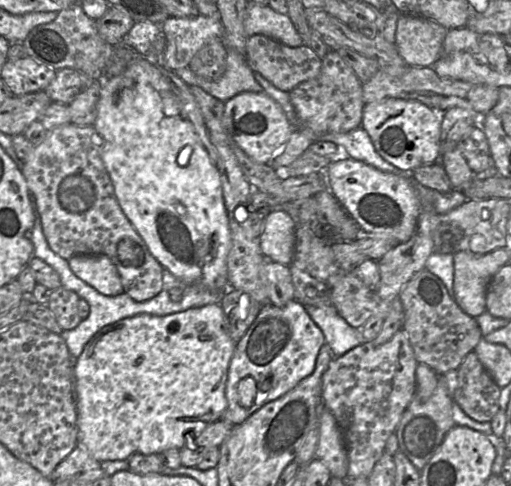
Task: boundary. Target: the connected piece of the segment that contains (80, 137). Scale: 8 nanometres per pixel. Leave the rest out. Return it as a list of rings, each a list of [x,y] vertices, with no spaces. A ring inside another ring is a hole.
[[[65,124],[48,130],[44,140],[34,147],[31,156],[28,159],[22,161],[23,165],[21,167],[21,172],[26,180],[29,192],[33,193],[35,196],[36,206],[40,215],[43,233],[48,242],[49,247],[53,252],[55,252],[57,255],[59,255],[65,260],[68,260],[76,255],[107,256],[115,265],[118,271],[124,292],[135,301],[146,301],[148,299],[151,299],[161,291],[163,285],[162,274],[164,268],[149,252],[146,243],[135,230],[135,228],[132,226],[117,201],[114,186],[102,160],[102,137],[99,135],[94,126]]]

